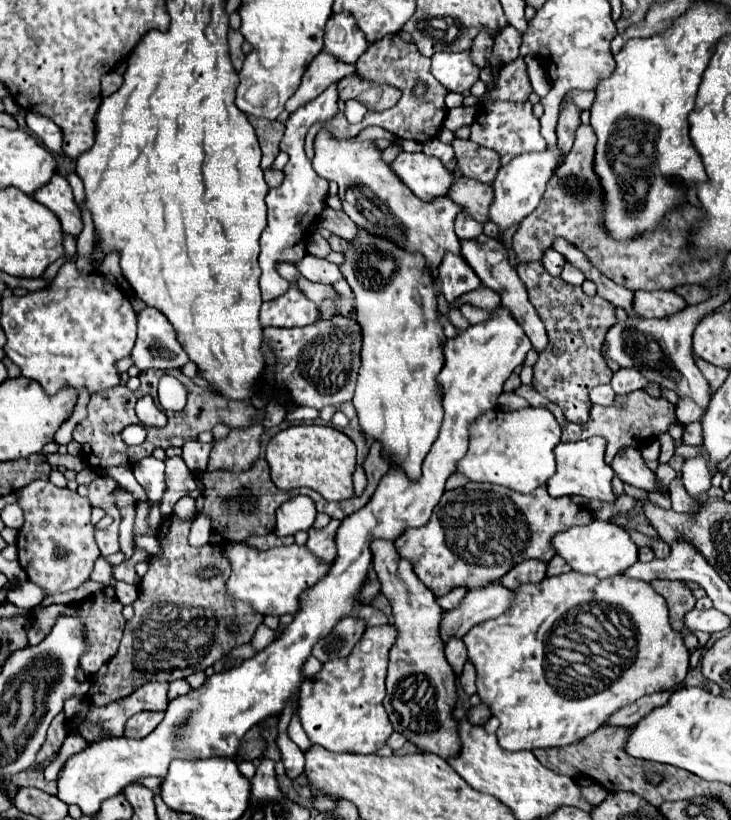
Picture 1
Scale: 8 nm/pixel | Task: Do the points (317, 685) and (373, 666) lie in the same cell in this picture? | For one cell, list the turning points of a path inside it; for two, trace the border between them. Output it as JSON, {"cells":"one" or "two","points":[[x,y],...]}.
{"cells":"one","points":[[331,700],[366,690]]}

